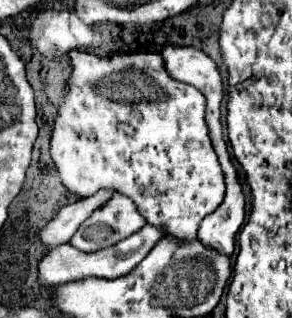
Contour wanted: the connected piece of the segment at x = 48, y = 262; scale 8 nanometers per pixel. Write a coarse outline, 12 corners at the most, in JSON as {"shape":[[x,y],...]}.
{"shape":[[146,224],[118,244],[82,252],[56,246],[38,264],[52,288],[132,272],[164,236]]}

